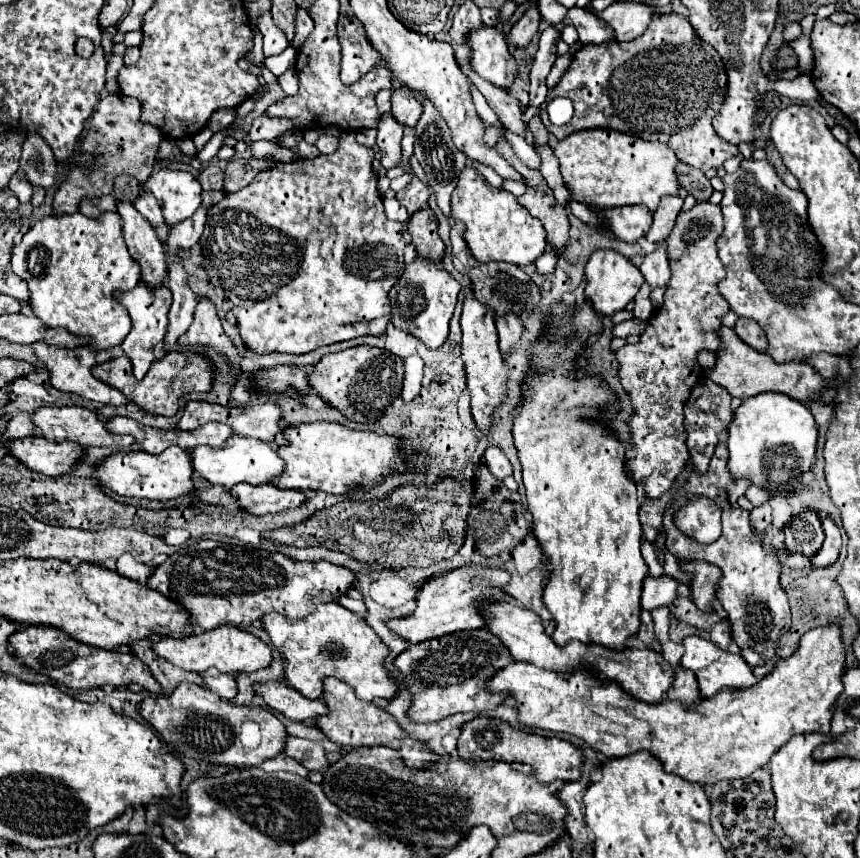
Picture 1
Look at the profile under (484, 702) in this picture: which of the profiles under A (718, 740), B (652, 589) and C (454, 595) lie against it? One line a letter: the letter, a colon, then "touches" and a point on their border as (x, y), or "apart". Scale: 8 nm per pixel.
A: touches (490, 677)
B: apart
C: touches (445, 635)

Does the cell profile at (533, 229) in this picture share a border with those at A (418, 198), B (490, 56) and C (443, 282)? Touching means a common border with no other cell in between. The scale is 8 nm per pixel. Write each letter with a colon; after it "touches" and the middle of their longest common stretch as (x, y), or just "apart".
A: apart
B: apart
C: apart

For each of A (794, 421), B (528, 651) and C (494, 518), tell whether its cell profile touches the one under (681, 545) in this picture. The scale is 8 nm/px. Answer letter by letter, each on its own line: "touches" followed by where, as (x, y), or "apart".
A: touches (729, 470)
B: apart
C: apart

